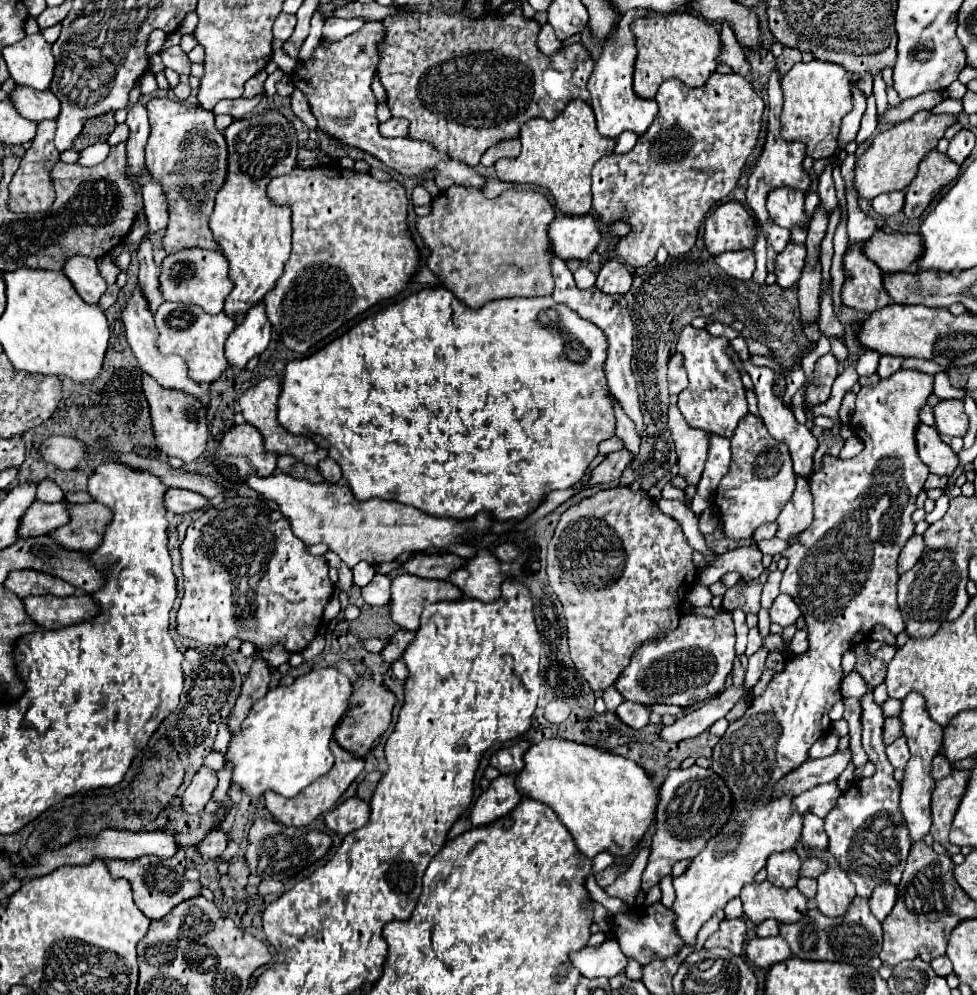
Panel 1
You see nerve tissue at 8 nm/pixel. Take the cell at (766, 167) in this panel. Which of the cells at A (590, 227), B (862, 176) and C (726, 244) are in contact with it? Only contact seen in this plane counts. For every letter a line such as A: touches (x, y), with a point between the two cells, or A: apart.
A: apart
B: apart
C: touches (751, 214)

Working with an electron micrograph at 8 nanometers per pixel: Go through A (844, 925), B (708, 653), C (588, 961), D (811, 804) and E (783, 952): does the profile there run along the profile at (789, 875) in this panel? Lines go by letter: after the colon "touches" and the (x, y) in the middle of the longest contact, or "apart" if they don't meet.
A: apart
B: apart
C: apart
D: apart
E: apart

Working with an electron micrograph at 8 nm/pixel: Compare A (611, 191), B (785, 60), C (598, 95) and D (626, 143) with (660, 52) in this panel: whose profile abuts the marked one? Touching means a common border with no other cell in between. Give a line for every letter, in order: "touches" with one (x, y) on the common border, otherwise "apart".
A: touches (683, 82)
B: apart
C: touches (635, 59)
D: apart

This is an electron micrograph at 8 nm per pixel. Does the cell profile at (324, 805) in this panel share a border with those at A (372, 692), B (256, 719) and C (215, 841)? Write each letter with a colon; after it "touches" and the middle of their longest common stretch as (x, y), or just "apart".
A: touches (346, 749)
B: touches (310, 783)
C: apart

